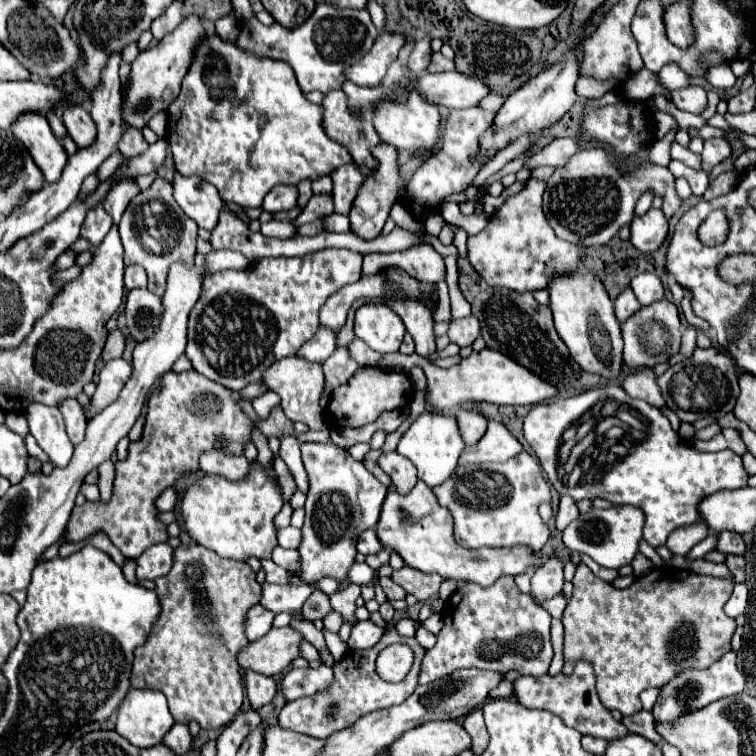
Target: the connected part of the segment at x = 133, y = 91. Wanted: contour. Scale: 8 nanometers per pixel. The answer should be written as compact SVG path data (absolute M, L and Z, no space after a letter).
M197 16L185 18L171 34L167 34L157 46L143 50L135 62L131 64L129 84L123 88L121 98L121 120L123 124L129 124L133 128L145 128L149 118L159 112L167 110L169 104L179 96L181 80L185 72L189 70L189 64L193 60L193 52L199 44L199 40L205 38L203 22Z

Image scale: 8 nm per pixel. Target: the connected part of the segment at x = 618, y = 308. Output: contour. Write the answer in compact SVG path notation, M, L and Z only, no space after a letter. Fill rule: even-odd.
M625 288L625 292L621 292L615 300L615 316L619 322L625 322L629 316L633 316L633 312L637 312L641 308L639 300L635 298L631 288Z

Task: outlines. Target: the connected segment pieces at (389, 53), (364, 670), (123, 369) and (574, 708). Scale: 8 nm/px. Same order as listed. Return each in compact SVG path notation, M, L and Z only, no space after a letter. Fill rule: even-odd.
M381 32L369 50L357 64L347 68L347 78L357 86L379 86L389 64L399 56L399 50L405 46L405 34L399 32Z
M391 626L389 630L385 630L385 634L381 638L381 644L375 644L369 650L347 652L341 662L335 662L335 666L333 666L333 684L325 692L317 692L311 698L299 698L295 702L285 704L283 710L277 716L279 718L279 726L285 728L285 730L293 730L293 732L301 732L301 734L313 736L313 738L327 738L333 732L339 732L339 730L351 726L355 720L359 720L361 716L365 716L365 714L369 714L373 710L381 710L381 708L389 708L389 706L405 702L413 694L413 690L417 688L417 678L419 678L421 660L423 660L425 652L427 650L415 638L399 636L395 626ZM393 642L409 644L413 648L413 652L415 652L413 668L407 674L407 678L403 682L399 682L399 684L383 682L377 676L377 672L375 672L375 658L377 658L377 654L387 644L393 644Z
M123 358L109 360L103 366L103 370L99 372L99 384L97 384L95 394L91 396L89 406L83 408L85 418L91 420L95 416L95 412L101 412L109 404L113 404L113 400L117 400L121 388L129 380L129 376L131 376L131 364L129 362L125 362Z
M579 660L579 664L575 666L573 674L569 678L565 678L563 674L559 676L519 676L517 680L513 680L513 694L517 698L517 702L525 708L541 708L541 710L549 710L553 714L557 714L567 726L579 730L581 734L589 734L589 736L597 736L603 740L615 740L619 736L629 734L627 728L617 722L611 712L601 704L601 700L597 698L595 692L595 674L593 668L587 660Z

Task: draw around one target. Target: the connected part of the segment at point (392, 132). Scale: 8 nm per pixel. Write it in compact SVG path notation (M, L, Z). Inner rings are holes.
M411 92L409 100L405 104L397 104L397 102L385 102L379 104L377 112L373 114L373 124L375 130L379 132L381 140L393 148L401 150L409 150L411 154L419 154L421 150L433 150L435 144L441 138L441 114L439 108L433 104L427 104L419 94Z

